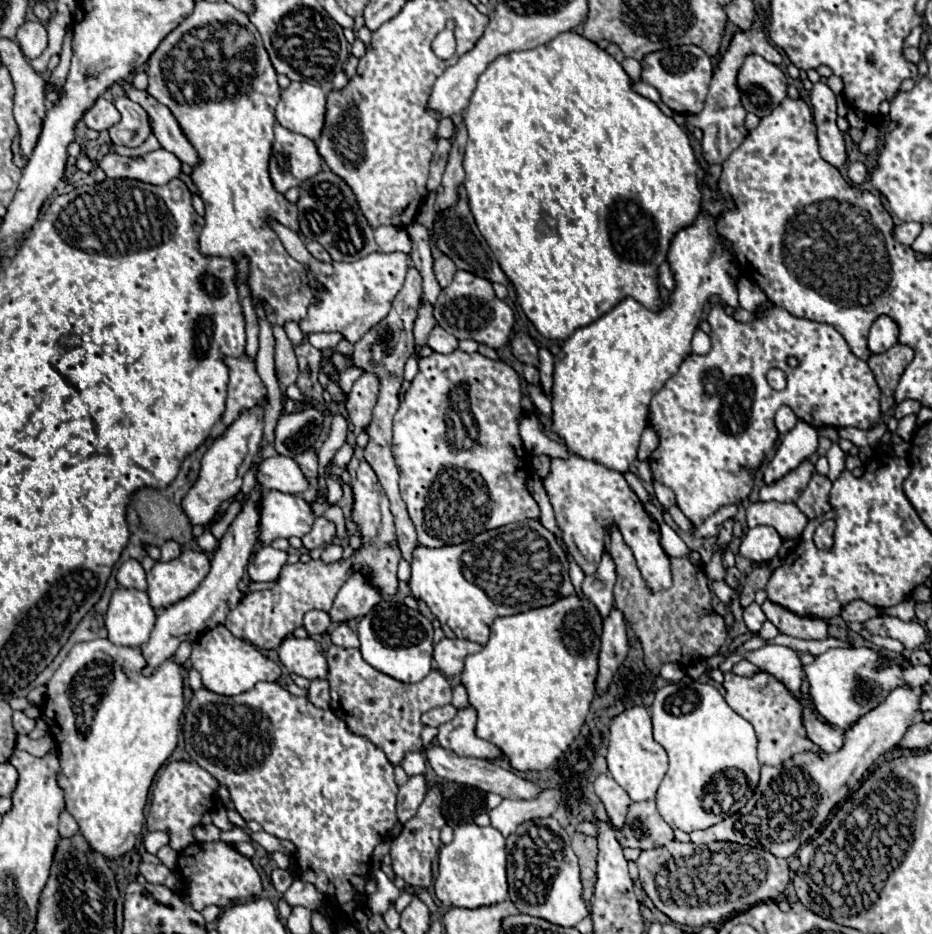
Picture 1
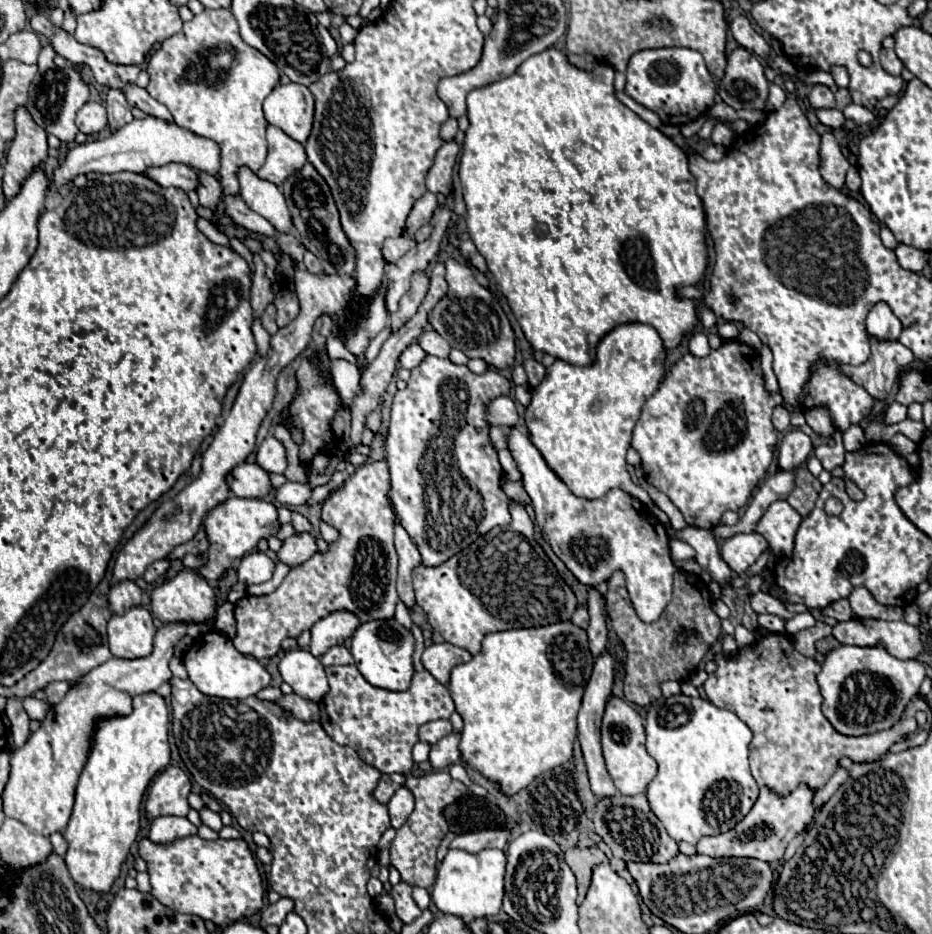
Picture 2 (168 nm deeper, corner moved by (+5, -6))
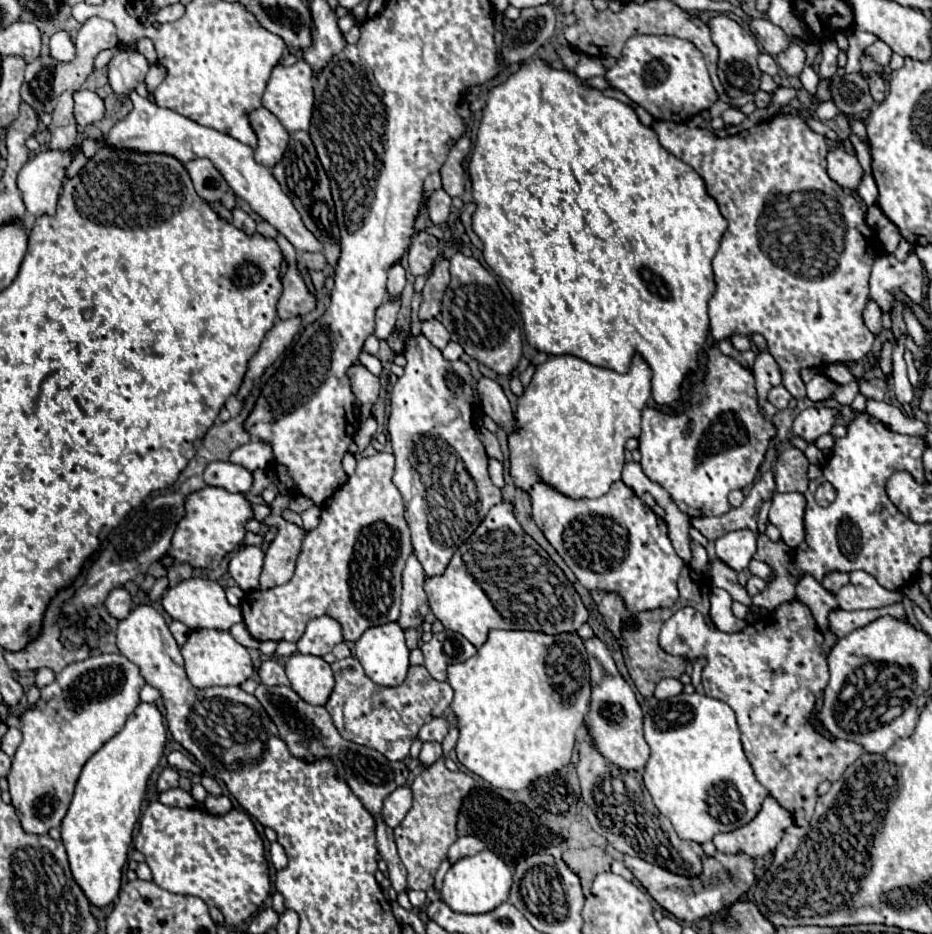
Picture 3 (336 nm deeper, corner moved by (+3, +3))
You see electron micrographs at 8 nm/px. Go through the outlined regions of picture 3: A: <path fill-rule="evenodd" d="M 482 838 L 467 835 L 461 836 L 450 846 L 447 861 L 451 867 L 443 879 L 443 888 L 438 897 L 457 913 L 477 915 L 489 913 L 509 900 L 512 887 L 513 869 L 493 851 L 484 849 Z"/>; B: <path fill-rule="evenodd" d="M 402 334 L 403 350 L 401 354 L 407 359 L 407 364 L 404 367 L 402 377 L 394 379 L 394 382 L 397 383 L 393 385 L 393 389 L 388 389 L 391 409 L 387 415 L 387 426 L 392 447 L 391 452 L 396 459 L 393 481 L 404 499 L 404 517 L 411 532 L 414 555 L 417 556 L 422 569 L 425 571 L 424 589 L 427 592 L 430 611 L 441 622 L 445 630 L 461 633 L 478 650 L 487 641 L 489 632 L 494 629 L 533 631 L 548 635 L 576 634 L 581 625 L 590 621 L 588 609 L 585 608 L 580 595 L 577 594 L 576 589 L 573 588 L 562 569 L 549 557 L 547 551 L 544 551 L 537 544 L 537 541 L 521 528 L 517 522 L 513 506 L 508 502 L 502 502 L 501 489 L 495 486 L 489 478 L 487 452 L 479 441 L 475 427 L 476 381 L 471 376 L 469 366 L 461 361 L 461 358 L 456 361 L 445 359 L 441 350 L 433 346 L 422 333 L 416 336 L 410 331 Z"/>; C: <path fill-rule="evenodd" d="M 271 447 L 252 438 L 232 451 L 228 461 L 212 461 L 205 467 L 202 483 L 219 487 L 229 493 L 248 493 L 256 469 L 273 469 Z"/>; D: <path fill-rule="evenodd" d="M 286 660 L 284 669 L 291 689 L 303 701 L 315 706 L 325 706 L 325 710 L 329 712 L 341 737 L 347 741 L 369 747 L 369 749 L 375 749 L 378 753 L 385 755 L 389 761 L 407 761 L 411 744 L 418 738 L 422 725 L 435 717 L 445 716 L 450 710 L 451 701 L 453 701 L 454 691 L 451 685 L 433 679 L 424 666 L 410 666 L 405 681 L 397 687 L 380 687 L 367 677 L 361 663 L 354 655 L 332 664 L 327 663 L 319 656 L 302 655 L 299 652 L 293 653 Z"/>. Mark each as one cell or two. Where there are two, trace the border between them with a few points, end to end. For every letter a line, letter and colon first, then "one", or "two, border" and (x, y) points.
A: two, border (483, 849), (459, 858), (451, 866)
B: two, border (501, 502), (486, 513), (470, 537), (455, 550), (446, 568), (440, 574), (426, 578)
C: two, border (228, 461), (240, 464), (251, 474)
D: two, border (330, 664), (334, 684), (325, 705)

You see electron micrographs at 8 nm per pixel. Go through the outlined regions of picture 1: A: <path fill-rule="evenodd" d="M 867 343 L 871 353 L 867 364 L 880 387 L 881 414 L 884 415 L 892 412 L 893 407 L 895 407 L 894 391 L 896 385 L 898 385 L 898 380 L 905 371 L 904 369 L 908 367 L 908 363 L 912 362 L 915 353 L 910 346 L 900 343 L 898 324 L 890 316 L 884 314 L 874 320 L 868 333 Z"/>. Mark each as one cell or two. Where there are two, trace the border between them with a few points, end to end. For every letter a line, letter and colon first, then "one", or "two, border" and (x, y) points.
A: two, border (899, 341), (880, 353), (871, 354)

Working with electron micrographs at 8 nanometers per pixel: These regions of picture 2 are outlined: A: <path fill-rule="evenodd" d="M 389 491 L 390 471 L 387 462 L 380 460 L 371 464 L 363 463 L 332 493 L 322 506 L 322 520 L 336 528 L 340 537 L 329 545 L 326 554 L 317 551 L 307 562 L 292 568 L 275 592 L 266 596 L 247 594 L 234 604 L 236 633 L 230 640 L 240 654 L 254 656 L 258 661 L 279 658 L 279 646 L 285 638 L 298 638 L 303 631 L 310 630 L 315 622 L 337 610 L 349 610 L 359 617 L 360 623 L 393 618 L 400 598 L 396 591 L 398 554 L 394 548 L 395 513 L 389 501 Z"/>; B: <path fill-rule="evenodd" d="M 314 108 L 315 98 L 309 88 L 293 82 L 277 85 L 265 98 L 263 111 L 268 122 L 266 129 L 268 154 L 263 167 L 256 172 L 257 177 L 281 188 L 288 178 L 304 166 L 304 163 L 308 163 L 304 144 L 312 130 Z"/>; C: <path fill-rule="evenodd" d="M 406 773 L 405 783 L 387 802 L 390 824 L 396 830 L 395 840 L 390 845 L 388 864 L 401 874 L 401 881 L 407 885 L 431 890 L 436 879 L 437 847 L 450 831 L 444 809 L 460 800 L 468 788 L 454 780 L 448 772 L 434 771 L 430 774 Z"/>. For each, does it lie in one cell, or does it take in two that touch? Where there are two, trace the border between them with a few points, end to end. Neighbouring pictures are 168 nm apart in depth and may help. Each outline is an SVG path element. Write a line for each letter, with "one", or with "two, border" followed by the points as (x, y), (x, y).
A: one
B: two, border (268, 125), (271, 124), (282, 129), (303, 144)
C: two, border (403, 785), (413, 796), (413, 808), (408, 818), (396, 830)

